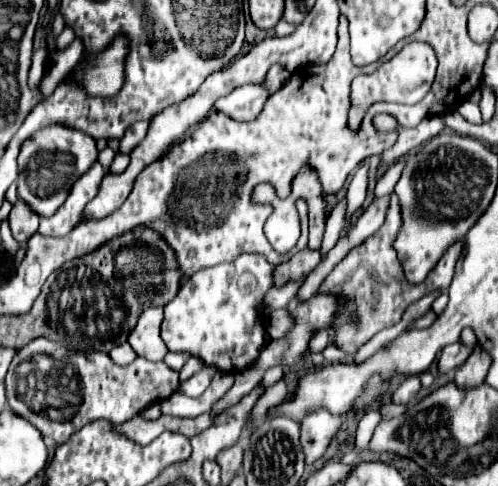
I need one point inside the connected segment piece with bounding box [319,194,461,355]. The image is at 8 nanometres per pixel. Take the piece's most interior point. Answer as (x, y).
(371, 275)

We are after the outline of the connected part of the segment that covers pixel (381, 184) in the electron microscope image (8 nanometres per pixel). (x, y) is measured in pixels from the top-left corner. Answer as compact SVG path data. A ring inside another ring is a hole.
M399 161L399 163L391 165L391 167L387 169L387 173L377 181L377 185L375 185L375 199L379 199L379 197L383 197L383 195L393 193L393 185L397 183L399 173L401 173L401 169L403 169L403 165L405 165L403 161Z

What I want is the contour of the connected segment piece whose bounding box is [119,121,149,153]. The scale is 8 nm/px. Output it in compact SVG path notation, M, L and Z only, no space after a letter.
M137 121L135 125L131 125L131 129L127 129L127 133L119 139L119 151L121 153L129 153L147 133L149 121Z

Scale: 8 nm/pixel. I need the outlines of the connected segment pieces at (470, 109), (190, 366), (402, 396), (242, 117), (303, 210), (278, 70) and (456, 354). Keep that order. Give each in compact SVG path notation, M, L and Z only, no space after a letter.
M463 101L457 109L469 123L481 123L481 113L479 113L479 107L471 101Z
M189 357L189 359L187 359L187 363L183 365L183 369L179 371L181 381L185 381L185 379L193 377L193 375L195 375L195 373L199 373L203 367L205 367L205 365L203 365L203 361L199 361L197 357Z
M411 375L407 377L395 391L393 391L393 403L407 403L417 391L421 389L421 383L419 383L419 377L417 375Z
M243 85L219 99L215 109L233 117L235 121L253 121L261 113L267 97L269 95L265 89L259 89L257 85Z
M297 199L297 211L299 211L299 217L301 217L301 237L299 237L299 243L305 243L305 237L307 237L307 203L303 199Z
M273 65L273 67L269 69L269 75L267 75L267 91L269 91L269 93L279 91L289 77L291 77L291 73L289 73L283 65Z
M451 343L441 351L441 357L437 361L437 371L439 375L445 375L447 371L457 369L459 365L463 365L463 361L467 361L469 357L469 349L465 349L461 343Z

